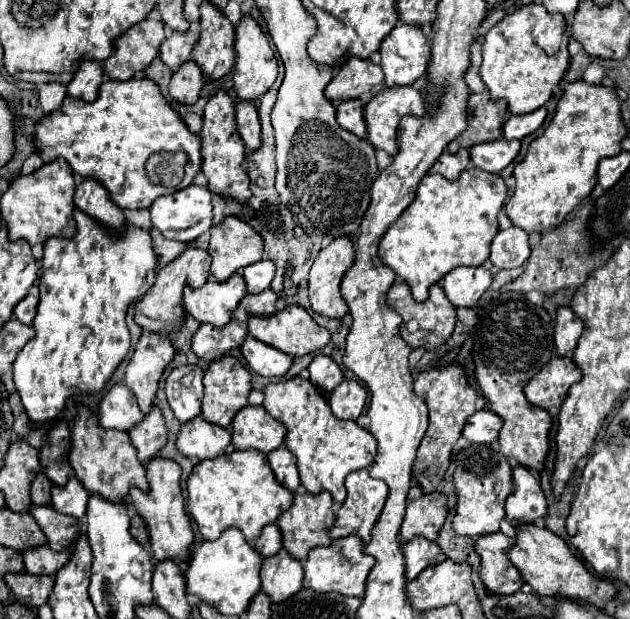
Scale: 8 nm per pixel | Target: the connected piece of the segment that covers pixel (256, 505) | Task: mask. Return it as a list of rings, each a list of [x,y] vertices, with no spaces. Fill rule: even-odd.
[[[234,450],[214,460],[202,460],[188,478],[188,510],[206,540],[216,540],[226,528],[240,528],[244,538],[264,556],[274,556],[282,548],[282,534],[274,524],[288,510],[294,494],[280,486],[268,460],[258,450]],[[264,528],[264,530],[262,530]],[[262,532],[262,534],[260,534]]]

